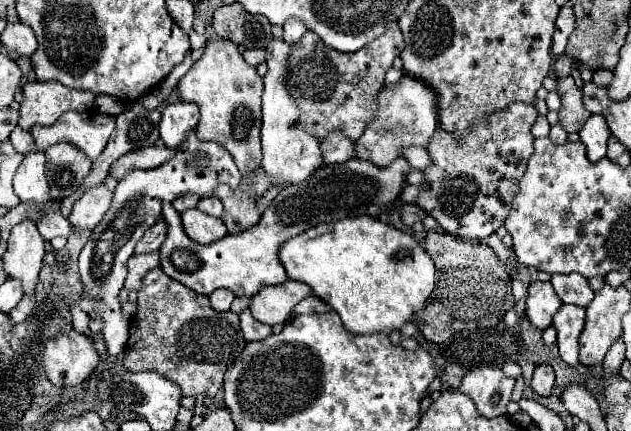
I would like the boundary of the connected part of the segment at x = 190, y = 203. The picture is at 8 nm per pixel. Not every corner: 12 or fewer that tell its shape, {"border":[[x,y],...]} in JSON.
{"border":[[184,194],[172,202],[176,212],[196,208],[200,196]]}

